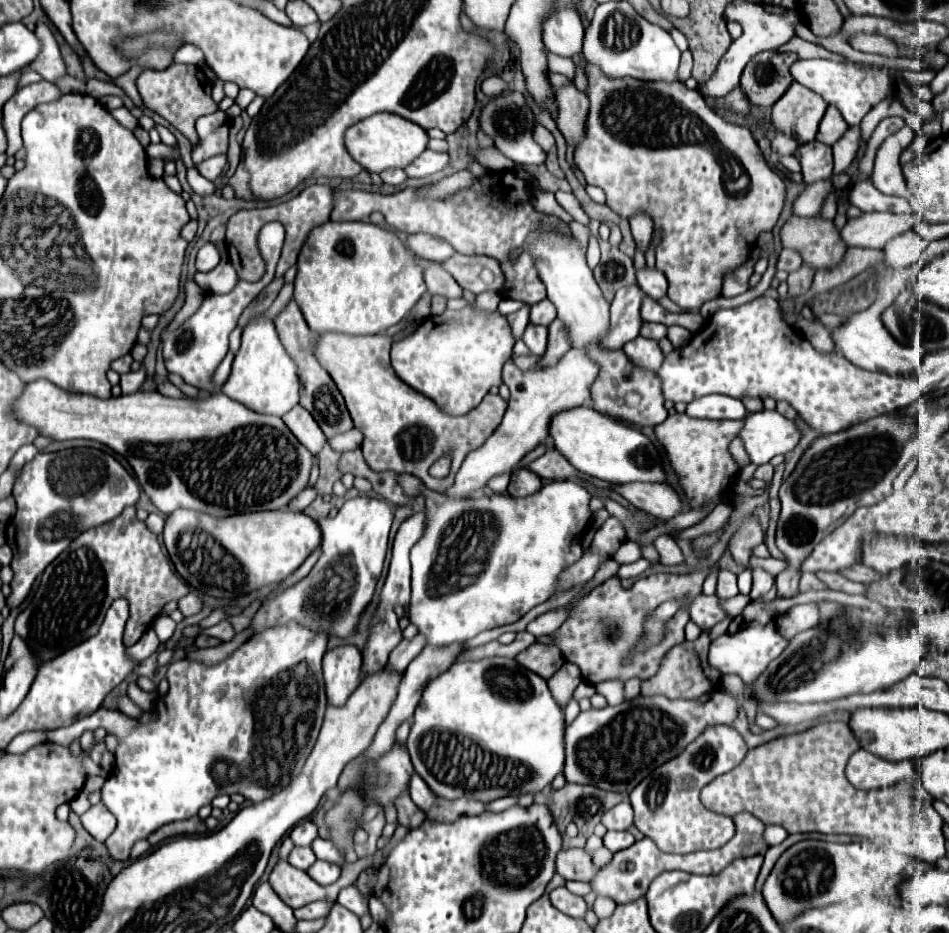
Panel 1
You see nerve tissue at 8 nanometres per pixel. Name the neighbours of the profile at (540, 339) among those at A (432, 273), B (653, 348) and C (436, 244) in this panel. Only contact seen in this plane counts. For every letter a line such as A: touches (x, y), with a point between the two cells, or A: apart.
A: apart
B: apart
C: apart

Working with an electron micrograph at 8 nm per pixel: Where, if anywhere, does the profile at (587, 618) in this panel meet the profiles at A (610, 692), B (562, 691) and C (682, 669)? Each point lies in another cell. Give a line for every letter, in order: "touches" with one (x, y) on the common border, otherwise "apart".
A: touches (609, 679)
B: touches (577, 666)
C: touches (663, 659)

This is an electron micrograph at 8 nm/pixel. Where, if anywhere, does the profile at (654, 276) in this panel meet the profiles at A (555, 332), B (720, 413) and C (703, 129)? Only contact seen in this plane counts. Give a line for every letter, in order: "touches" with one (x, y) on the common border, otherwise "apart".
A: apart
B: apart
C: touches (664, 277)

